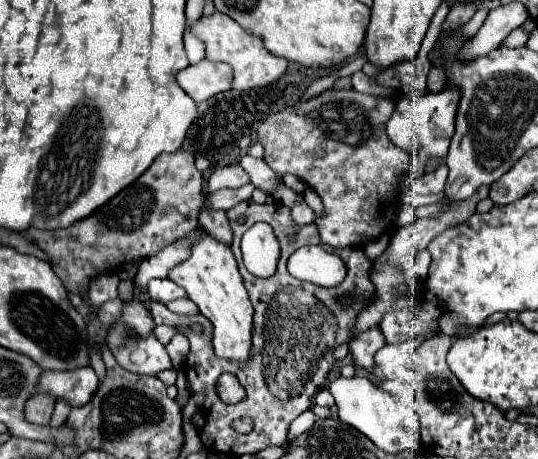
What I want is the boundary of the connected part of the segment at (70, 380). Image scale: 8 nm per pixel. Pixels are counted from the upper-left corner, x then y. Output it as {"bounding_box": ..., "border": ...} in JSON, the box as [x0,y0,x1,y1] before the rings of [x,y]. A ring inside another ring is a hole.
{"bounding_box":[35,366,99,406],"border":[[[91,366],[67,372],[43,372],[35,392],[49,392],[55,398],[67,398],[71,406],[83,406],[91,400],[99,380]]]}

